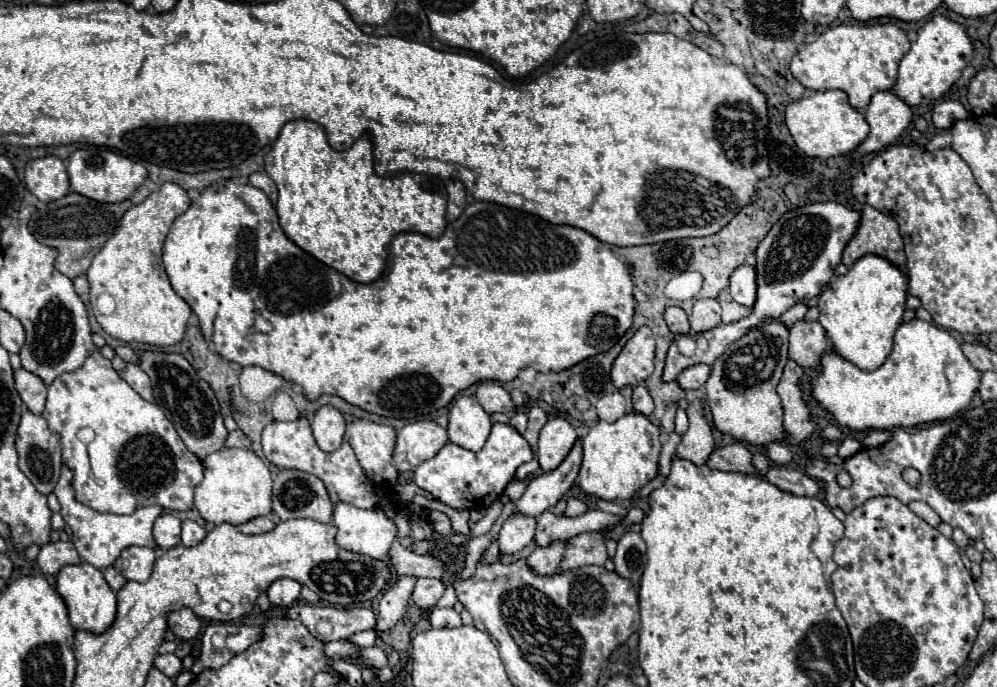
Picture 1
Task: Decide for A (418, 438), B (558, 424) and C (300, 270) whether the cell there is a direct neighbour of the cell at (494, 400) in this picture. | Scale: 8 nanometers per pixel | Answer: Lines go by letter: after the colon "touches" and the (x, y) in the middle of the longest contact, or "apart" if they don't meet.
A: apart
B: apart
C: touches (488, 380)

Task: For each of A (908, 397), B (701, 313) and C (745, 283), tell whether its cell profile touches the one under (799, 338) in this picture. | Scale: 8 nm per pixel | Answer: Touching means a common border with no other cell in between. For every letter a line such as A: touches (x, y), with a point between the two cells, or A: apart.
A: touches (821, 358)
B: apart
C: apart

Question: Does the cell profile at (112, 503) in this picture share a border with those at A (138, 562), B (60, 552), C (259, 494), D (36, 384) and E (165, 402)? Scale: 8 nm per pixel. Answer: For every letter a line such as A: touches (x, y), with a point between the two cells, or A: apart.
A: apart
B: apart
C: touches (199, 483)
D: touches (45, 399)
E: touches (177, 431)

